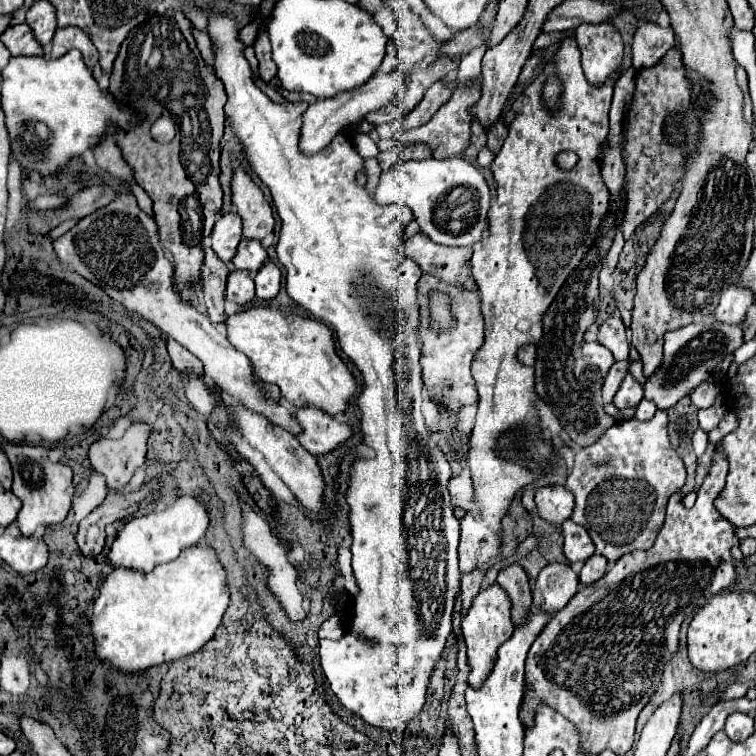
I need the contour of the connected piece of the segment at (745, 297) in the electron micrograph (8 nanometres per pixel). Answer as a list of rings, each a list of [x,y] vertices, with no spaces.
[[[737,286],[729,288],[723,292],[721,296],[721,302],[715,310],[715,316],[717,316],[717,322],[727,322],[727,324],[741,324],[743,318],[745,318],[745,312],[747,308],[751,306],[753,302],[753,294],[749,290],[743,290]]]

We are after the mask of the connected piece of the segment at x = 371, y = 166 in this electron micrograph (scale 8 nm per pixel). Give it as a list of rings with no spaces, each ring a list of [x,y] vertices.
[[[371,158],[371,160],[367,160],[365,162],[365,170],[367,170],[367,176],[369,176],[369,184],[367,184],[367,188],[373,192],[375,190],[375,186],[377,186],[377,182],[379,182],[379,174],[381,174],[381,166],[379,166],[379,162],[375,160],[375,158]]]

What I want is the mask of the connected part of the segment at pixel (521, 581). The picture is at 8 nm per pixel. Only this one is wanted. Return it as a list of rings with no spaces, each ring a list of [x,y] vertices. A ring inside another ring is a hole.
[[[511,564],[497,576],[497,584],[501,584],[501,588],[511,598],[511,620],[513,620],[513,624],[515,626],[521,624],[521,620],[525,620],[525,616],[529,616],[529,610],[533,604],[529,578],[527,578],[525,570],[519,564]]]

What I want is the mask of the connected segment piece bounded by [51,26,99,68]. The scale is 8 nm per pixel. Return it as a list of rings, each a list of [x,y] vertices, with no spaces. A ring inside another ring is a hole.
[[[69,26],[69,28],[57,28],[55,36],[53,36],[53,50],[51,50],[51,58],[59,58],[63,56],[65,52],[69,52],[71,48],[77,48],[81,50],[83,54],[83,60],[89,68],[95,66],[97,58],[99,58],[99,52],[97,48],[93,46],[93,42],[89,40],[89,36],[81,30],[81,28],[75,28],[75,26]]]

